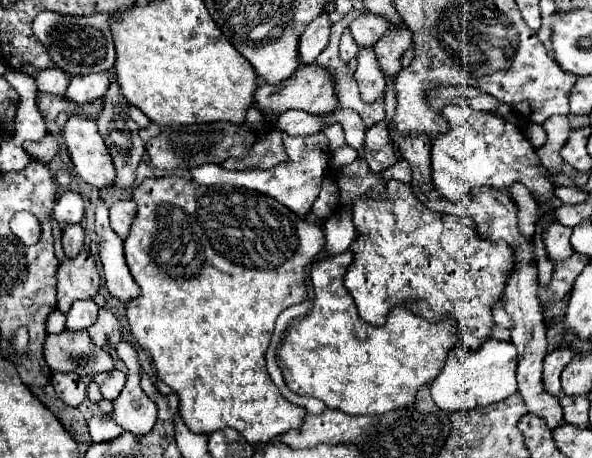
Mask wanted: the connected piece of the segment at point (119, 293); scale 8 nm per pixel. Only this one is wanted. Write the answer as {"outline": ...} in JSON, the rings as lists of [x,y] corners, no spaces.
{"outline":[[[99,200],[97,212],[95,212],[95,232],[99,236],[99,258],[105,272],[105,286],[109,294],[123,304],[127,304],[131,298],[139,296],[139,286],[133,280],[123,254],[123,240],[111,230],[109,226],[109,210]]]}

